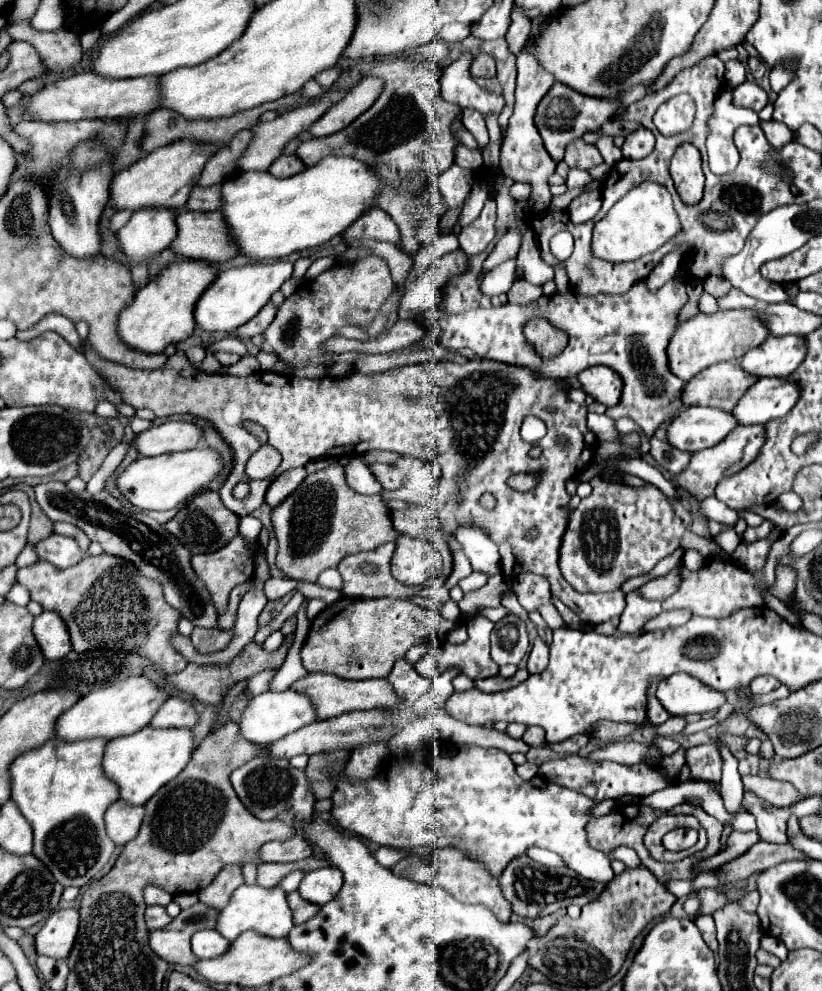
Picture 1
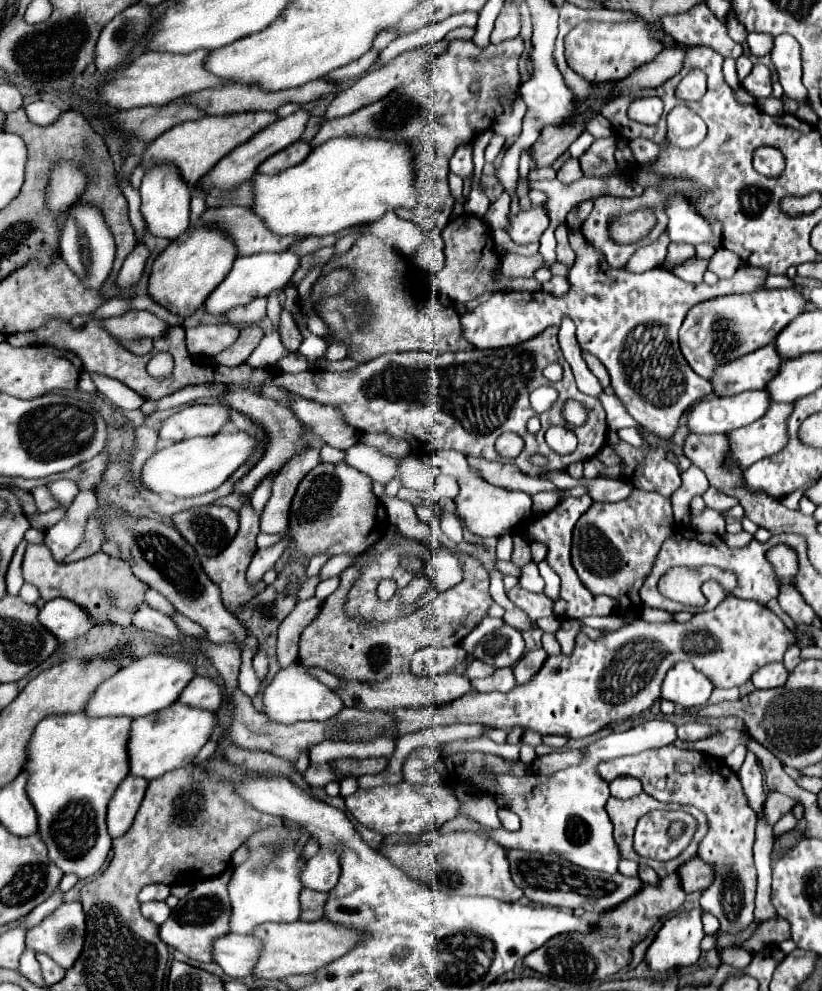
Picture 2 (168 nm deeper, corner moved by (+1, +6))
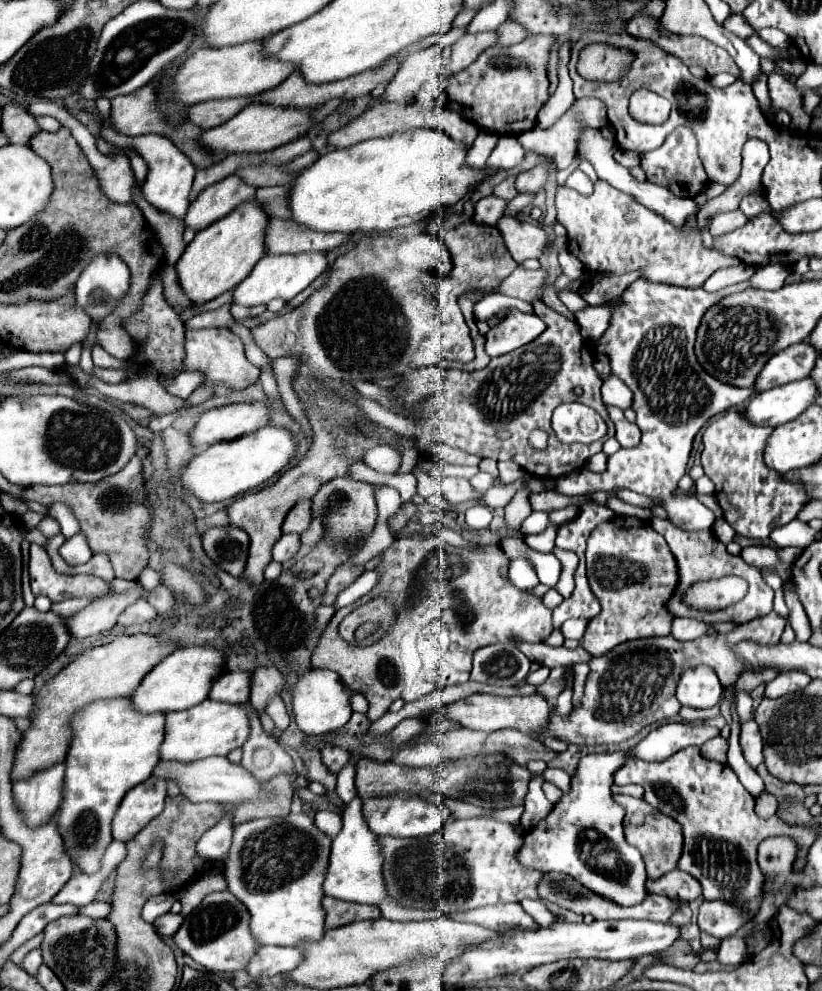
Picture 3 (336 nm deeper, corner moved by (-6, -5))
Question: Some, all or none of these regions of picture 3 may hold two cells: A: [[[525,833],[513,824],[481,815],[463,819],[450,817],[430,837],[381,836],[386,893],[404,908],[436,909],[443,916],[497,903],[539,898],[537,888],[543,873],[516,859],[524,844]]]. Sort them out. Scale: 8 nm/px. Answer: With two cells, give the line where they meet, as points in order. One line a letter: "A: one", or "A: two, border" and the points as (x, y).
A: one

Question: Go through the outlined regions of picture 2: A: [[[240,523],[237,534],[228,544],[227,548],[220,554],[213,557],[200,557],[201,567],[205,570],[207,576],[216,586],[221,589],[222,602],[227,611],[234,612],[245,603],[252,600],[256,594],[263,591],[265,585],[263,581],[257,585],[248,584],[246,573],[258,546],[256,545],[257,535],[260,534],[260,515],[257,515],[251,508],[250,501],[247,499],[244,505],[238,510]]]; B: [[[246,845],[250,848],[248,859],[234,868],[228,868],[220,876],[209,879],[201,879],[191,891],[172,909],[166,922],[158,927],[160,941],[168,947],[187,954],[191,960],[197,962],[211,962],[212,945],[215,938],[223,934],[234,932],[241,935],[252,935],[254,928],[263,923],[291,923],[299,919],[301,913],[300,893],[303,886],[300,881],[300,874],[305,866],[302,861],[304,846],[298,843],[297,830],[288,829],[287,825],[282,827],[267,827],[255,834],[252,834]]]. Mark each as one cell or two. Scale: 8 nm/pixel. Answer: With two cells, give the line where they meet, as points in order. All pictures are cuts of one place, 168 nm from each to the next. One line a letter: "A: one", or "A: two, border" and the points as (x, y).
A: one
B: two, border (231, 868), (227, 883), (230, 905), (228, 928), (230, 931)

